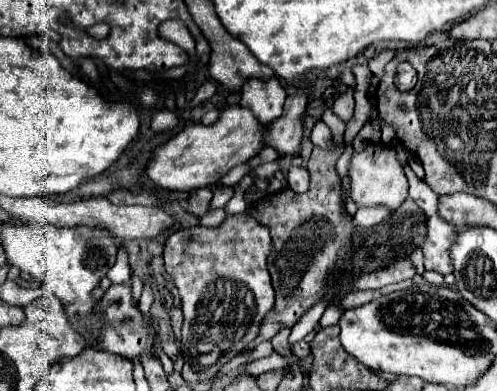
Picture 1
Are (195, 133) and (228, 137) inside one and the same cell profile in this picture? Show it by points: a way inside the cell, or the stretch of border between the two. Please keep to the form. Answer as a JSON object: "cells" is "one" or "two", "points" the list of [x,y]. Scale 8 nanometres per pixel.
{"cells":"one","points":[[217,144]]}

